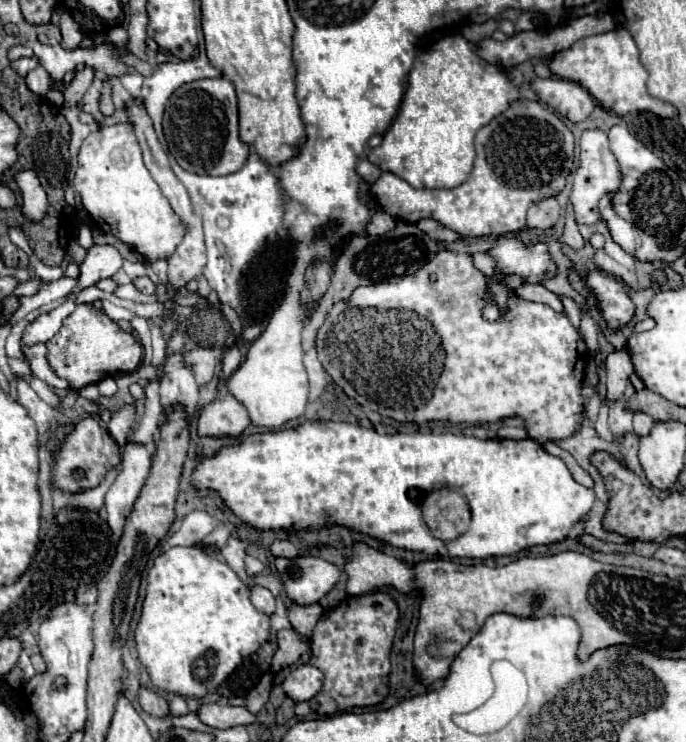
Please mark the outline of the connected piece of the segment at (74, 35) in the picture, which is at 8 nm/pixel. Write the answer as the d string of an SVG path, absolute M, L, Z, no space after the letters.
M64 11L64 13L60 15L60 29L62 29L62 35L64 35L62 45L74 47L74 45L78 45L78 43L82 41L80 25L74 21L74 17L72 17L68 11Z

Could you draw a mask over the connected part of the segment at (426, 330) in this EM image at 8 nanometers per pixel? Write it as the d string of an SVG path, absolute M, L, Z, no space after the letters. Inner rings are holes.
M440 251L414 275L400 277L397 282L388 280L354 289L350 299L330 311L318 331L316 349L326 373L350 399L396 421L486 425L504 417L522 417L530 439L538 443L566 439L580 425L580 389L590 357L584 339L564 313L544 303L524 301L512 295L508 287L484 277L484 273L474 267L472 255L468 253ZM430 273L438 273L436 283L428 281ZM484 295L490 295L492 303L500 311L506 311L500 319L488 321L482 317L486 305Z

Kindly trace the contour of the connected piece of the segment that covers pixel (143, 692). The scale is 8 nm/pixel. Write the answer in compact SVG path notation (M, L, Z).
M140 687L138 701L144 707L144 711L150 713L150 715L156 715L156 717L168 715L168 701L160 693L156 693L156 691L148 689L148 687Z

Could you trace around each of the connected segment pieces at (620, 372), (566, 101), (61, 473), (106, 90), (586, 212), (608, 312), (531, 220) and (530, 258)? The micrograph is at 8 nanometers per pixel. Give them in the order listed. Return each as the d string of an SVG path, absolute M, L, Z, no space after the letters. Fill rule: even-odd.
M614 351L606 359L606 375L608 375L608 401L618 401L624 395L628 377L634 373L630 355L626 351Z
M536 79L532 83L532 89L544 103L548 103L548 107L552 107L556 113L568 117L574 123L584 121L596 107L592 95L584 87L568 79Z
M88 416L76 423L72 433L64 439L58 453L54 455L52 465L52 487L64 491L64 493L80 493L86 489L94 489L100 485L100 481L106 477L110 469L116 469L120 465L120 449L116 441L100 427L100 423Z
M104 81L102 95L100 95L100 111L102 111L104 115L112 115L112 113L114 113L114 103L112 103L112 85L110 85L110 81Z
M588 129L580 137L580 165L574 175L574 187L572 187L572 205L576 213L578 223L596 223L600 221L598 201L604 193L618 191L620 187L620 167L614 157L614 153L608 147L608 135L600 129Z
M592 269L584 275L586 287L596 295L596 307L610 331L618 331L626 327L634 319L634 303L626 291L626 285L618 283L614 277L602 273L600 269Z
M554 197L542 199L538 203L532 203L528 209L528 227L538 227L538 229L550 229L556 225L560 217L560 205Z
M498 237L496 247L490 251L490 255L496 259L498 269L522 275L530 283L540 283L542 279L556 273L556 267L544 243L524 245L518 243L516 237Z

